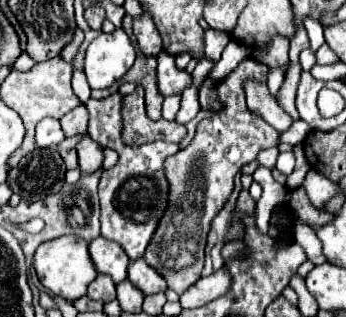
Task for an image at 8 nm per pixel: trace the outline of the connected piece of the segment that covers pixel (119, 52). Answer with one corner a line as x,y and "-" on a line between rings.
117,28
111,34
99,34
87,48
85,56
85,74
91,88
109,88
115,80
119,80
135,62
135,48
131,38
125,34
123,28

